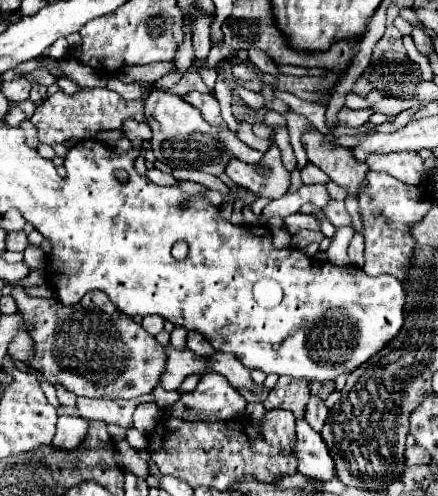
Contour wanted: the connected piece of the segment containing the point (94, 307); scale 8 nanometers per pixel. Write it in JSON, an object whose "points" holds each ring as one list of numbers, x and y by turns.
{"points":[[11,284,11,296,15,298,19,310,23,314,27,312,27,326,35,342,35,358,27,364,41,370,51,384,63,384,77,396,87,398,137,398,149,394,159,384,159,376,165,372,167,360,161,344,155,336,147,334,141,324,135,324,131,316,125,316,103,292,87,292,87,296,83,296,83,300,75,306,65,306,53,298,33,298,25,294,25,286,19,284]]}

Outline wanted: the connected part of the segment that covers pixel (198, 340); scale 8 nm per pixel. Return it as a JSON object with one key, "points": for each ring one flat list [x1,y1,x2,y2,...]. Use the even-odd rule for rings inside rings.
{"points":[[189,332,189,336,187,336,187,348,193,350,195,354,199,354,199,356,211,356,215,352,213,346,209,344,209,340,201,338,197,332]]}

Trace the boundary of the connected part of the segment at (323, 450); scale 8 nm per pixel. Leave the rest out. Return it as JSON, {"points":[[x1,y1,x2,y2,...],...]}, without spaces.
{"points":[[301,418,297,420,297,444,293,450,299,458,297,472,317,480,337,480,335,460,329,456,329,448,319,432,313,432]]}

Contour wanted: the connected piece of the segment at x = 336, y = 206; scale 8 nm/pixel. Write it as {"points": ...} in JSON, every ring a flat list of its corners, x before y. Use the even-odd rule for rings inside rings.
{"points":[[331,200,325,208,323,208,327,220,333,224,333,226,349,226,351,224,351,216,347,214,343,202,337,202,337,200]]}

